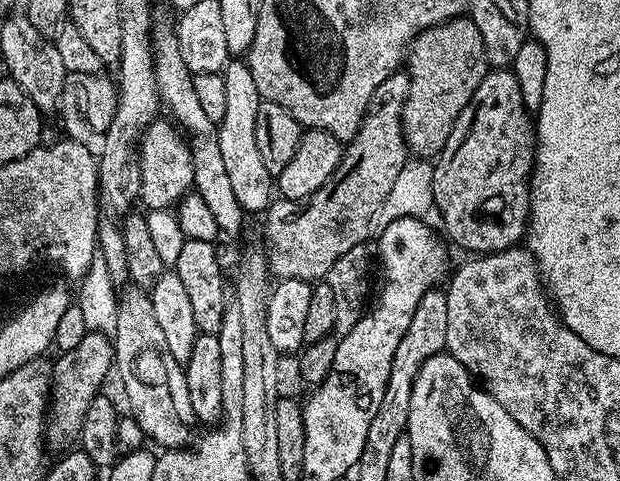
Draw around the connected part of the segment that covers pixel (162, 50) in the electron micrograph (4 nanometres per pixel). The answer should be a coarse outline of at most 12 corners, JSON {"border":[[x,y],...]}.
{"border":[[171,27],[155,29],[152,59],[165,109],[192,135],[194,191],[221,233],[244,224],[218,127],[202,111]]}

